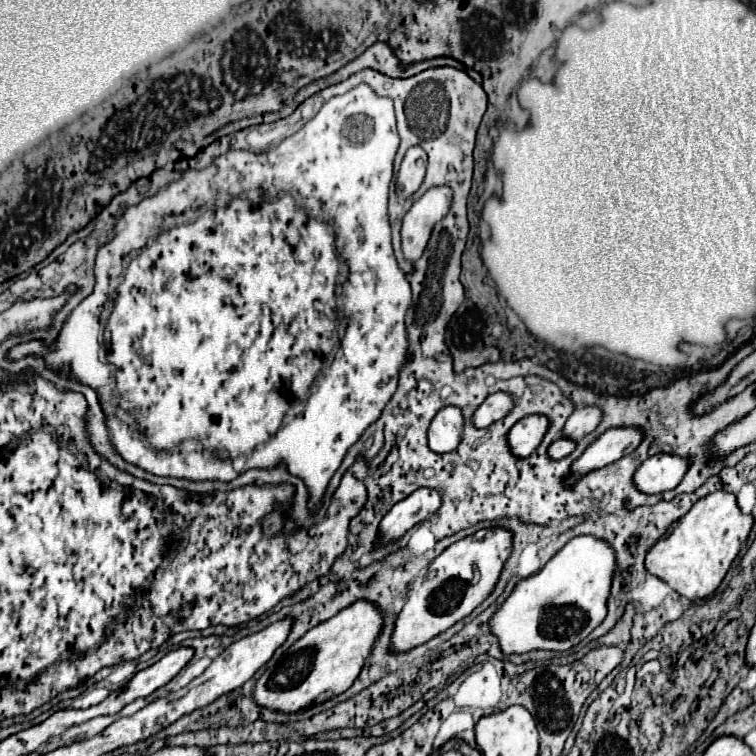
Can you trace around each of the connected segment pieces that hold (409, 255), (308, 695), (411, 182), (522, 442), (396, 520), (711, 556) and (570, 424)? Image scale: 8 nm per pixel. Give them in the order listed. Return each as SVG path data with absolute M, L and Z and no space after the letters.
M433 186L429 188L403 218L401 240L403 240L403 254L407 260L417 260L439 220L443 220L451 208L453 190L449 186Z
M369 600L353 602L333 618L309 630L283 654L273 668L267 668L265 676L261 674L255 684L255 702L273 710L297 712L345 692L361 674L367 658L371 656L373 642L383 632L383 626L385 612L377 604Z
M421 146L409 148L397 174L397 196L407 198L419 190L425 178L425 166L427 166L425 150Z
M533 414L527 418L521 418L507 434L507 440L511 442L511 450L515 450L515 456L525 458L529 456L543 440L543 436L549 430L549 420L543 414Z
M419 488L405 500L397 502L381 520L379 542L391 542L401 538L409 528L435 514L441 506L441 492L437 488Z
M717 490L703 496L683 518L669 526L663 538L649 548L645 556L645 568L649 574L667 582L687 600L707 598L721 584L731 562L739 554L741 544L747 540L751 526L753 516L739 510L735 494Z
M581 406L565 422L563 436L571 440L581 440L583 436L591 434L601 420L603 420L603 410L599 406Z

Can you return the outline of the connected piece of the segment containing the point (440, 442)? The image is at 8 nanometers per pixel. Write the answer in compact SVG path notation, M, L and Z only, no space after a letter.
M457 406L441 408L429 426L429 448L439 454L455 450L461 442L463 426L465 418L461 408Z

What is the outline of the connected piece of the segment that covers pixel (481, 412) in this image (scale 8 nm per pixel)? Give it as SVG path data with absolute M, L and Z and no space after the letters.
M495 392L491 396L485 398L485 402L477 408L477 412L473 414L473 424L477 428L487 428L489 424L505 418L511 408L513 408L515 400L509 392Z

